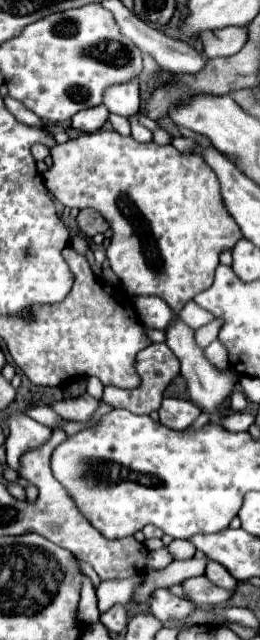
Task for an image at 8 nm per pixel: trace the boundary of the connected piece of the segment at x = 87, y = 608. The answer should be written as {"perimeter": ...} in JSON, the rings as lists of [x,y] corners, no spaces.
{"perimeter":[[[85,578],[85,582],[83,582],[81,600],[79,600],[79,608],[77,608],[77,618],[83,624],[93,624],[93,622],[99,620],[97,596],[95,596],[95,588],[93,588],[93,584],[91,584],[89,578]]]}

